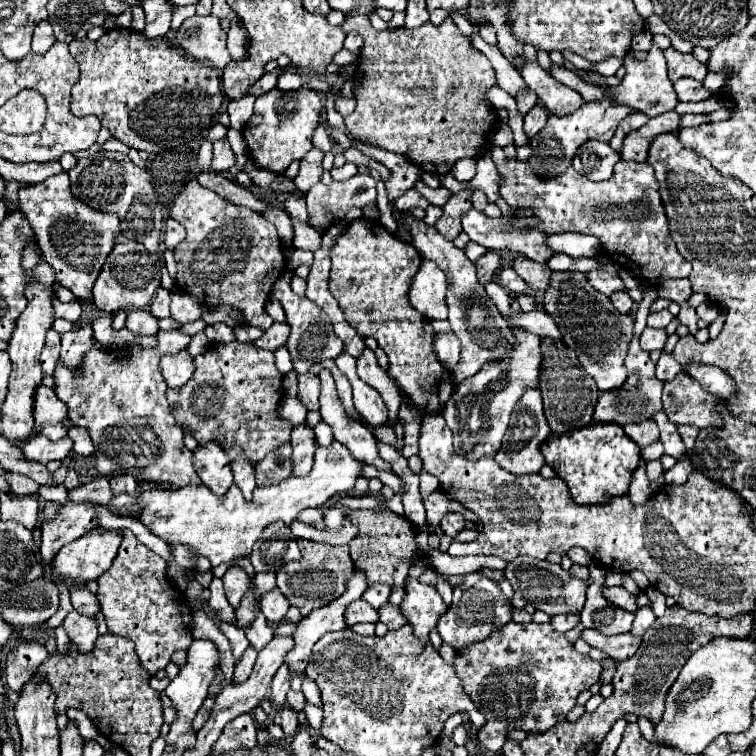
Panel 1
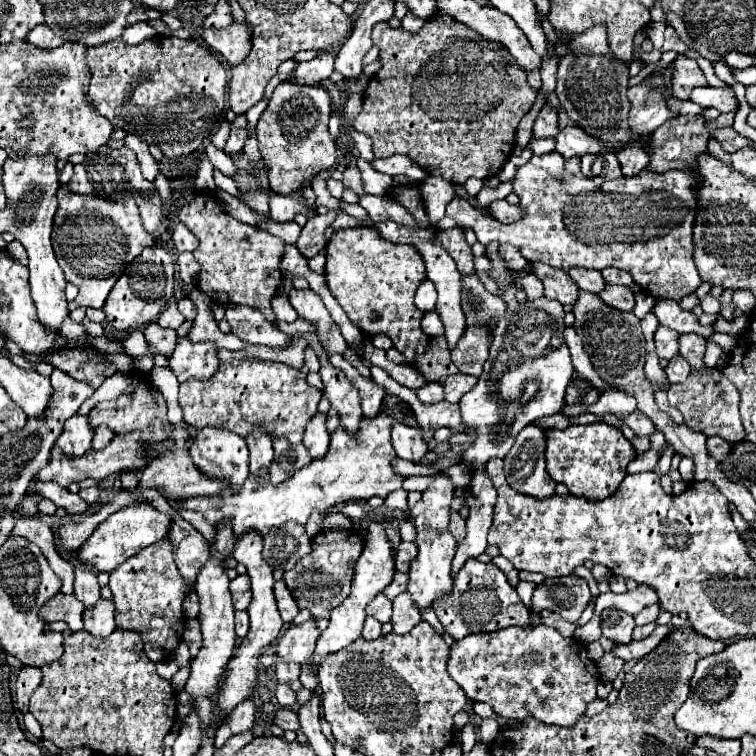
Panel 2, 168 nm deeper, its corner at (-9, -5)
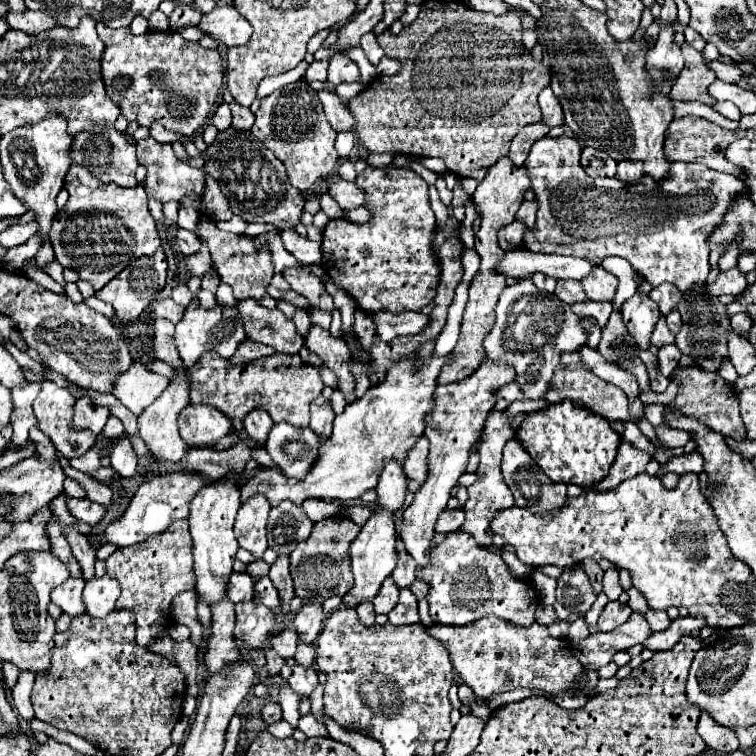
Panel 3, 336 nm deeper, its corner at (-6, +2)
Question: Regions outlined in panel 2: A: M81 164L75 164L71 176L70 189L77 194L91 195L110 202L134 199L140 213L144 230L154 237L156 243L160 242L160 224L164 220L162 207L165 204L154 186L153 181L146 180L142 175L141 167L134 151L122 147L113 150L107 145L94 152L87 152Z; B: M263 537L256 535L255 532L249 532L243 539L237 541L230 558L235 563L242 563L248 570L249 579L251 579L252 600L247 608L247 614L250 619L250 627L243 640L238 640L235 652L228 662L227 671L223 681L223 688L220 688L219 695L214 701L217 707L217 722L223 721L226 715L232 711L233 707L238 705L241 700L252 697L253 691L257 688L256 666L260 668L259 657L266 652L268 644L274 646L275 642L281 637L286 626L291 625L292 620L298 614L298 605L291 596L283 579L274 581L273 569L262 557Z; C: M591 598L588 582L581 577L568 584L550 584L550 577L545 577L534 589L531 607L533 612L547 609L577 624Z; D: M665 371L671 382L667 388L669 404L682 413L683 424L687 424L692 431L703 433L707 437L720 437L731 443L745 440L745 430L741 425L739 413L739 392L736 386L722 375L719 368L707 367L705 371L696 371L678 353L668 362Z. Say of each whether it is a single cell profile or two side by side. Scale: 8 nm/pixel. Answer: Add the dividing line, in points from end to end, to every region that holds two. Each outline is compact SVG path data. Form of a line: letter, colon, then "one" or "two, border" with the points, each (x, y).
A: one
B: two, border (275, 581), (272, 586), (274, 598), (279, 616), (285, 626)
C: one
D: two, border (692, 369), (687, 378), (681, 383), (671, 383)

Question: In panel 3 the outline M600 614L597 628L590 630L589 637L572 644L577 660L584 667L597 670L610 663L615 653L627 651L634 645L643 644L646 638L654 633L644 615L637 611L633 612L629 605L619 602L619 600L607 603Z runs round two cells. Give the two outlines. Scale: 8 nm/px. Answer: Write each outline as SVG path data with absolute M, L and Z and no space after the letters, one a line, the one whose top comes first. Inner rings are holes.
M619 600L610 601L600 613L596 627L604 632L614 631L617 627L623 626L632 613L634 612L629 605L623 604Z
M635 611L623 626L610 632L593 628L589 637L573 643L572 648L581 665L597 670L610 663L615 653L643 644L653 633L644 615Z

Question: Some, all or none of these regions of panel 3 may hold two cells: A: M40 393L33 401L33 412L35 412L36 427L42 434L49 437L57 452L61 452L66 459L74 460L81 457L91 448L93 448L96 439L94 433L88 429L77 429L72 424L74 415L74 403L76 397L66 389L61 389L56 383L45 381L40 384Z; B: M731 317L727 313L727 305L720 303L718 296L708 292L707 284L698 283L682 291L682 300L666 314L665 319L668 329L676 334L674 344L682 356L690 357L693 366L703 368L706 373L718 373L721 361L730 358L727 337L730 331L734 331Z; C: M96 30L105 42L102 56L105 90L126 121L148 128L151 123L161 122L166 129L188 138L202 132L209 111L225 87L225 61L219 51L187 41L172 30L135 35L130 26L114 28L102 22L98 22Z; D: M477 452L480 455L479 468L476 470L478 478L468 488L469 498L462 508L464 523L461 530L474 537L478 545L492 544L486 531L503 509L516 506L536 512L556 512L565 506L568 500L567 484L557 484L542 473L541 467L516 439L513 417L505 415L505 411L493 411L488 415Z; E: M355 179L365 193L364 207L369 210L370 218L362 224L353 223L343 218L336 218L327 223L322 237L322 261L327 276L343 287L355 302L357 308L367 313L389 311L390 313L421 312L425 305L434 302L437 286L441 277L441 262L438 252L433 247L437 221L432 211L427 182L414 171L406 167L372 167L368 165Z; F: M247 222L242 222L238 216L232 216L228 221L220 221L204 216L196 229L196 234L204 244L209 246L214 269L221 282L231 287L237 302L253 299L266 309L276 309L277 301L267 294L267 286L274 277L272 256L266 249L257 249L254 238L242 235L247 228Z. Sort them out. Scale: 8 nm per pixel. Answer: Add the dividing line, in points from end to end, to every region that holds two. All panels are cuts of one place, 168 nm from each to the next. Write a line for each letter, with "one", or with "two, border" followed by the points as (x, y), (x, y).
A: one
B: two, border (676, 308), (681, 319), (681, 325), (676, 334)
C: one
D: two, border (515, 438), (511, 439), (503, 447), (499, 466), (503, 480), (512, 495), (514, 505)
E: one
F: two, border (215, 220), (214, 224), (221, 230), (241, 234)

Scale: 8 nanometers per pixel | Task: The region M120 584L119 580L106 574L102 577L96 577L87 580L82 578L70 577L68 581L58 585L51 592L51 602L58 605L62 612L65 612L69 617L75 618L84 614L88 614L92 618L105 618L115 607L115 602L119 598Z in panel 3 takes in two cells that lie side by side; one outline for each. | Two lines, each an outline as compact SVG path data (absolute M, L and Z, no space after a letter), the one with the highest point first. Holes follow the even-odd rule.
M109 574L87 580L82 592L86 614L92 618L105 618L116 609L115 602L119 594L119 580Z
M70 577L68 581L58 585L51 592L51 602L58 605L62 612L75 618L86 614L86 605L83 602L82 592L86 582L82 578Z

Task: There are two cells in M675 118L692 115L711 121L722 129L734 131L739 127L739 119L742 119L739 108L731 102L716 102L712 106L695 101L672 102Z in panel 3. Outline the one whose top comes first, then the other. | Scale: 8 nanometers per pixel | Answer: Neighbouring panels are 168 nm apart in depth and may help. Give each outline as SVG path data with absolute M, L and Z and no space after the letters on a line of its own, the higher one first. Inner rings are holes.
M675 101L672 102L672 107L675 118L692 115L705 119L706 121L711 121L715 125L722 127L722 129L729 131L734 131L739 127L739 121L728 119L728 117L721 115L713 106L704 105L695 101Z
M716 102L712 105L721 115L728 117L728 119L737 120L742 119L739 108L731 102Z

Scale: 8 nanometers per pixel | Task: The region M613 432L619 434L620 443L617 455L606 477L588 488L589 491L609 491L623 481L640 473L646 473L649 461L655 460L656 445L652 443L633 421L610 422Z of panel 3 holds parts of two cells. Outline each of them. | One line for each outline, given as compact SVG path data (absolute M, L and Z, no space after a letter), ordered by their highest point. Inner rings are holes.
M624 421L623 424L625 425L625 431L623 431L624 439L634 447L640 449L640 451L648 453L649 457L655 460L656 445L639 430L633 421Z
M612 421L610 425L613 428L613 432L620 436L617 455L606 477L599 483L591 486L591 488L588 488L587 490L589 491L602 492L615 489L615 486L620 485L623 481L633 478L640 473L646 473L647 464L652 460L648 453L640 451L640 449L624 439L623 431L625 431L625 425L623 422Z

